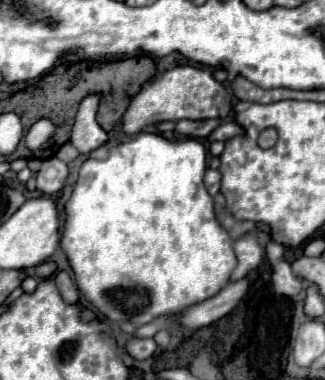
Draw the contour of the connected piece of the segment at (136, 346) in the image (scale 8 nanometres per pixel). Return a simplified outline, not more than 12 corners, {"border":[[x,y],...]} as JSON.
{"border":[[131,337],[125,345],[133,359],[147,359],[155,351],[153,339]]}

